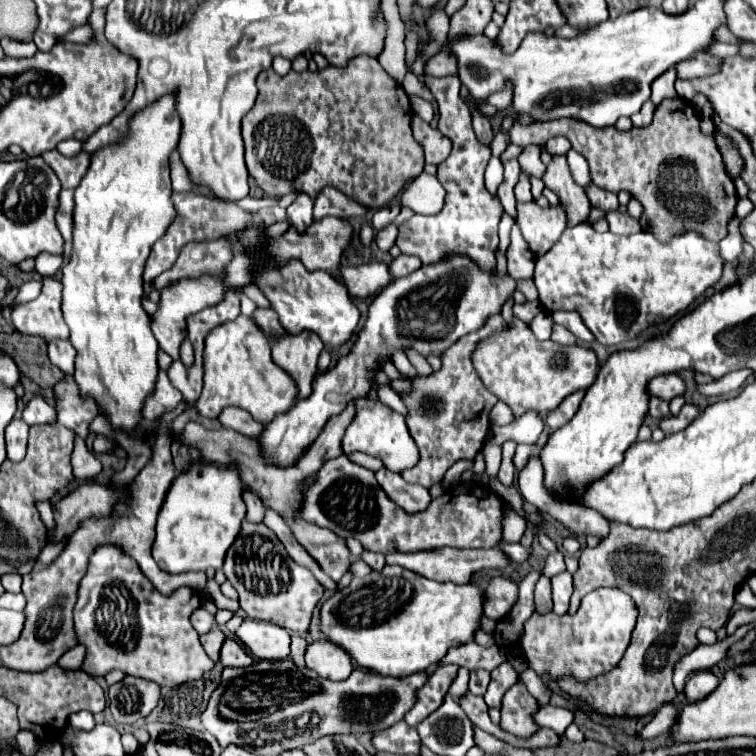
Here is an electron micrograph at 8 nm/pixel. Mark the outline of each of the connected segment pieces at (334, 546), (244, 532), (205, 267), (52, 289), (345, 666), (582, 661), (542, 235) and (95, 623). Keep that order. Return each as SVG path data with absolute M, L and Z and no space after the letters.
M294 518L288 522L296 540L312 554L314 560L318 560L320 568L334 580L338 582L348 566L350 566L350 550L344 542L344 538L336 536L328 528L320 528L312 522L306 522L302 518Z
M242 524L234 546L226 554L224 572L232 586L238 590L240 606L250 618L274 622L300 636L308 632L314 608L318 606L324 588L308 568L298 566L284 552L284 546L280 540L276 540L276 534L266 524Z
M220 238L214 242L190 242L180 250L176 264L170 270L156 276L156 280L152 280L152 286L156 290L162 290L164 286L178 278L220 274L228 260L232 260L232 256L234 252L230 238Z
M44 278L42 294L36 300L28 304L18 304L18 308L12 310L12 322L16 330L22 334L40 336L46 342L66 340L68 326L62 318L60 302L62 284L56 278Z
M322 638L308 644L306 668L314 670L320 676L326 676L328 680L346 680L352 674L354 664L348 652L344 652L344 648Z
M598 588L582 598L578 614L558 616L534 612L524 624L524 636L520 644L526 650L530 668L548 680L574 676L580 682L592 680L610 672L624 656L632 628L636 626L638 608L636 602L620 588Z
M528 202L516 204L516 212L516 224L536 256L546 254L568 226L566 212L560 208L540 208L536 202Z
M102 544L94 550L88 560L88 572L80 580L78 602L74 606L76 634L82 644L86 644L88 654L82 670L92 676L104 676L118 668L130 676L140 676L152 680L160 686L178 686L188 680L198 680L212 670L214 662L204 652L198 632L190 624L190 616L200 608L200 594L194 588L176 588L172 596L160 596L152 582L140 572L136 560L132 560L118 544Z

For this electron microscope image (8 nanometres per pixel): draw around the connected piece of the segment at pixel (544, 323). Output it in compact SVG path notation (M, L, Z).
M540 312L534 320L532 320L532 324L530 324L530 328L532 328L532 332L534 332L534 336L542 336L542 338L550 338L550 334L552 334L552 316L548 314L548 312Z

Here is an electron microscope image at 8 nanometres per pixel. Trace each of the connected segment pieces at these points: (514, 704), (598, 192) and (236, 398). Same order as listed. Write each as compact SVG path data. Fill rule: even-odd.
M518 680L502 698L500 726L518 738L528 738L540 730L540 726L534 722L536 710L538 702L526 690L526 684Z
M594 184L586 186L586 194L588 194L588 198L590 198L592 208L604 210L604 212L612 212L612 210L618 210L618 206L620 206L616 194L612 194L612 192L608 192L608 190L602 190L602 188L594 186Z
M244 314L232 322L224 322L206 336L204 370L204 390L196 402L196 410L206 418L218 418L224 408L238 406L252 412L254 420L268 424L276 414L286 412L296 402L294 380L272 362L266 336Z

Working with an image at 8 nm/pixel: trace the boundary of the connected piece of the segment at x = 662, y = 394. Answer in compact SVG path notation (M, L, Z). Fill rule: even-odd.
M668 374L668 376L654 376L648 384L646 384L646 392L650 396L658 396L664 400L672 400L674 396L684 394L684 380L676 374Z

